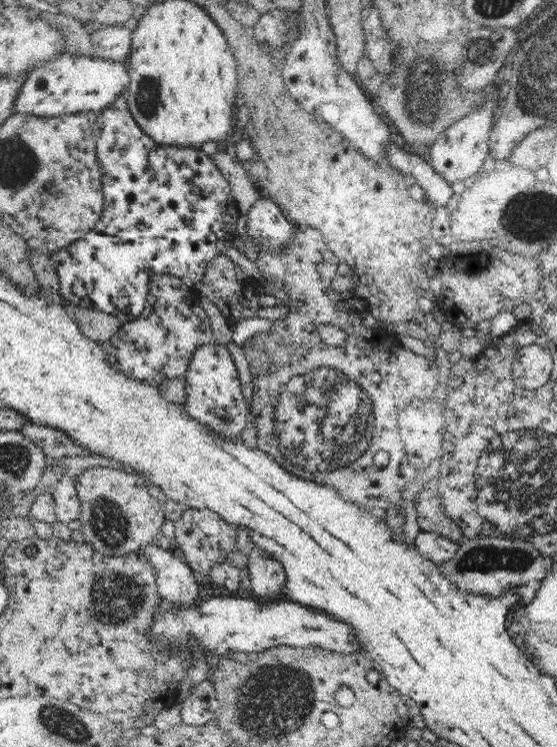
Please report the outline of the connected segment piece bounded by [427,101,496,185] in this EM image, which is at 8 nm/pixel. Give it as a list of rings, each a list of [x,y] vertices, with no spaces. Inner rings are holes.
[[[486,101],[482,106],[470,111],[467,115],[457,117],[454,123],[444,130],[437,140],[430,146],[427,157],[434,172],[444,177],[448,184],[454,184],[476,176],[483,166],[484,158],[488,154],[489,139],[492,128],[492,109],[496,101]]]

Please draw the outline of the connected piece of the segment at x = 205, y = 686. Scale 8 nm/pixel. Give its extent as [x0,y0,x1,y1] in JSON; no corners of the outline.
[181,679,219,726]

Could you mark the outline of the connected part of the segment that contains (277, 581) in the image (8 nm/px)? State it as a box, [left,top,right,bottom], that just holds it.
[246,546,287,601]

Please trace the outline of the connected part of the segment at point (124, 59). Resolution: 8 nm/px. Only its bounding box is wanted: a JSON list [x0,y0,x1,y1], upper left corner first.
[91,26,132,64]

